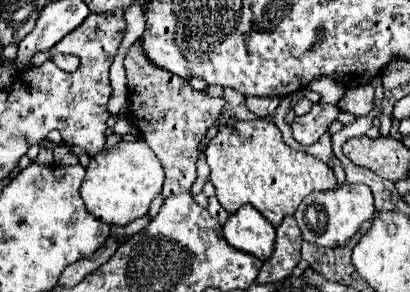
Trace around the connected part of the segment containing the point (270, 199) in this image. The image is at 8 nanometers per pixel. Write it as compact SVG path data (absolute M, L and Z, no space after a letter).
M224 120L216 138L206 148L206 160L212 170L210 182L226 212L236 212L240 206L252 204L274 226L284 216L292 216L308 192L336 188L332 168L308 152L290 148L272 120Z

